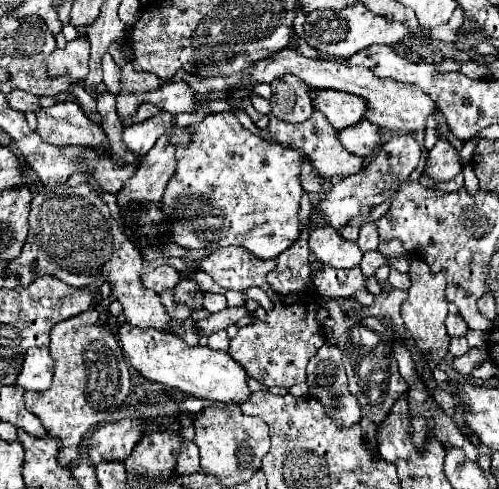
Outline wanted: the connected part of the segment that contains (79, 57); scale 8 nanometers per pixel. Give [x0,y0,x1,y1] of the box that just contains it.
[47,37,89,81]

